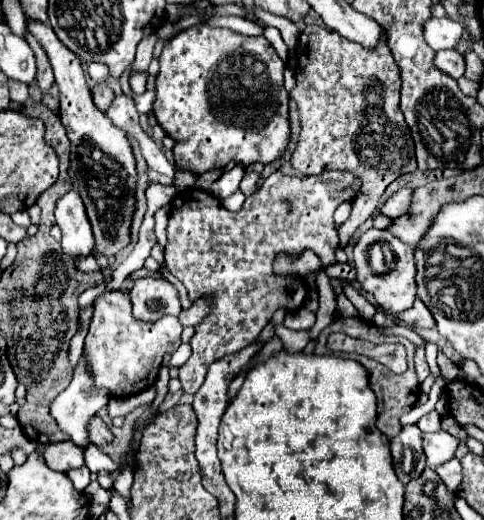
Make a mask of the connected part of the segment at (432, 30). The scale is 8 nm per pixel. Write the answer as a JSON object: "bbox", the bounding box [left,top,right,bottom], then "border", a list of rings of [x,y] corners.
{"bbox":[424,18,462,52],"border":[[[430,18],[424,24],[424,38],[436,52],[456,48],[462,38],[462,26],[450,18]]]}

